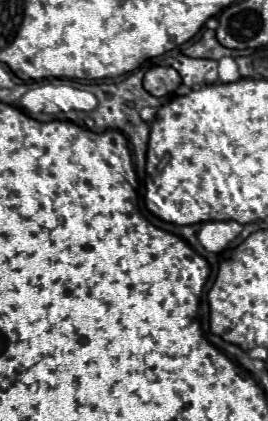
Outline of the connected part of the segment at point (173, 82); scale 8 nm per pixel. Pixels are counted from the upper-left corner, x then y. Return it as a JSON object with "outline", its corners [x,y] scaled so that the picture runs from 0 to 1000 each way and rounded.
{"outline":[[[560,159],[537,178],[537,211],[575,230],[642,226],[679,202],[679,188],[642,159]]]}

